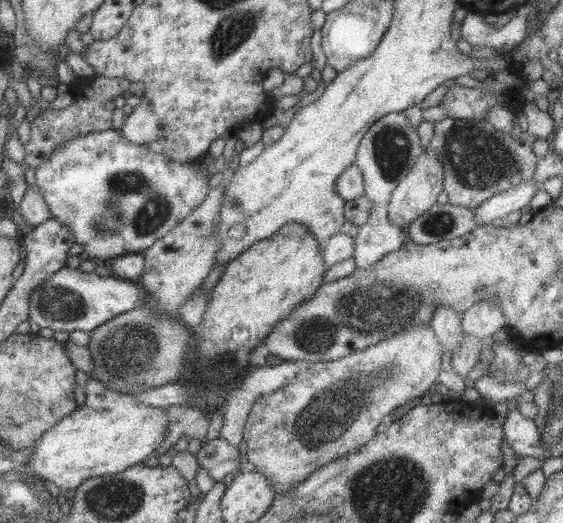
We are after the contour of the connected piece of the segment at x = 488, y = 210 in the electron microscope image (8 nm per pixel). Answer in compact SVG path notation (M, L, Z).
M534 180L522 182L522 184L506 191L498 193L496 196L486 199L486 201L476 209L476 224L484 226L490 224L494 219L506 218L514 211L521 210L524 206L529 205L533 197L541 189L538 188Z

